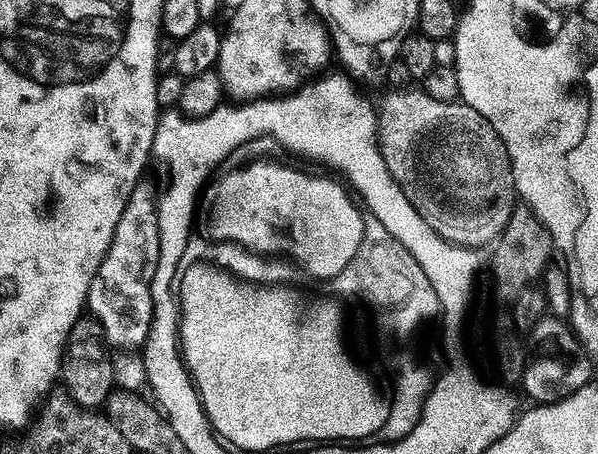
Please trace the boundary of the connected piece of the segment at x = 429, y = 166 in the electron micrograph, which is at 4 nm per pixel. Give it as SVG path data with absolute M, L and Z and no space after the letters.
M410 88L394 95L380 106L378 140L388 164L388 172L400 184L404 196L420 212L420 216L437 234L451 245L489 247L504 232L516 209L514 173L504 140L465 102L441 102L423 94L421 89Z

